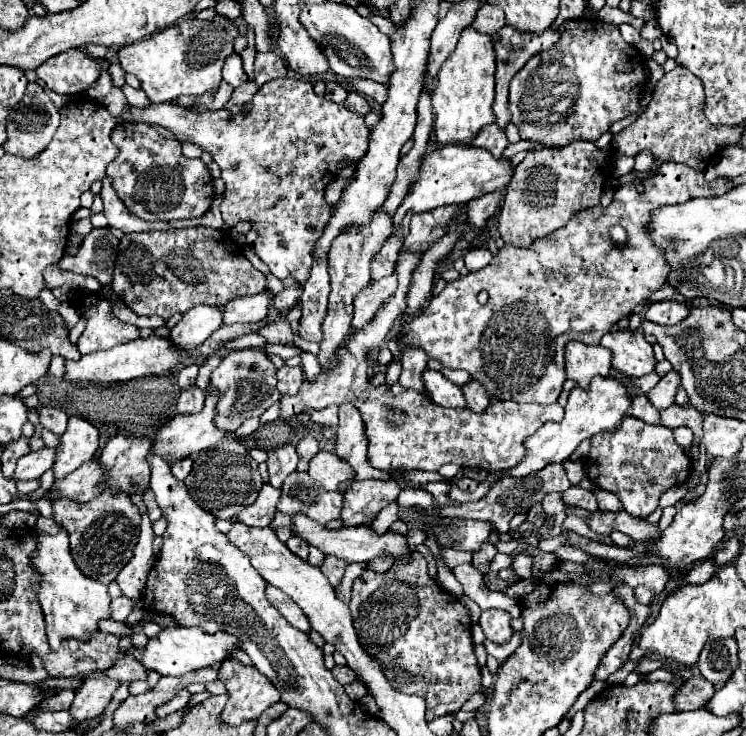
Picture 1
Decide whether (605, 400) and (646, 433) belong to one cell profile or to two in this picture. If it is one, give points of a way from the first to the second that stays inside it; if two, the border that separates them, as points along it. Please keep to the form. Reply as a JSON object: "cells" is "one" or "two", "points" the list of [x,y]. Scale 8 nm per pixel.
{"cells":"two","points":[[590,441],[592,437],[596,437],[596,435],[602,433],[616,433],[617,430],[620,430],[620,427],[623,425],[623,421],[627,416]]}

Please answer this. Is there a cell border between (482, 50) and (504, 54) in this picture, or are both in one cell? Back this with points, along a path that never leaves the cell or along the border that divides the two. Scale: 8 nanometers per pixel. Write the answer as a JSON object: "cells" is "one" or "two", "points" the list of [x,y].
{"cells":"two","points":[[491,35],[496,64],[495,99],[493,102],[493,110],[496,114],[496,123]]}

